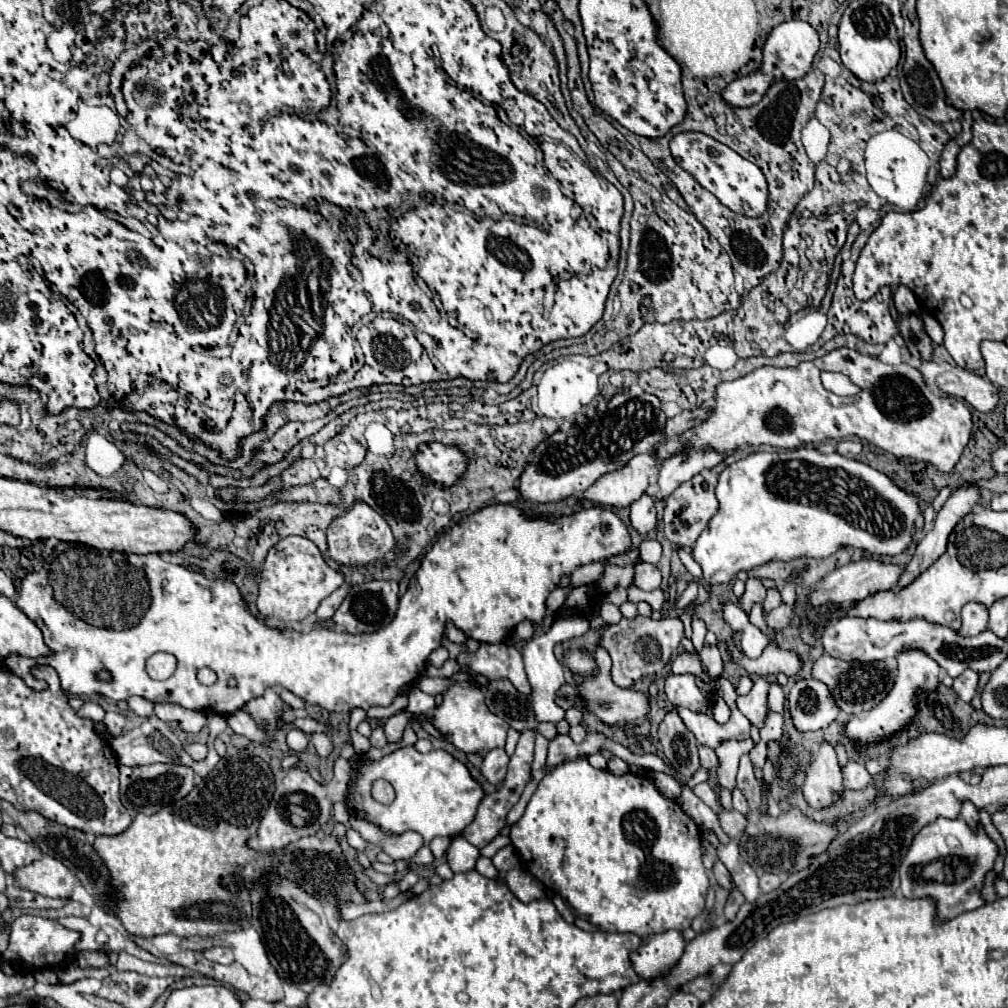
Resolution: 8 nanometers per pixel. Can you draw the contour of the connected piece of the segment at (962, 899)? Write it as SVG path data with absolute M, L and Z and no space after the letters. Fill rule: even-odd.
M935 819L925 825L901 861L901 891L909 899L933 897L937 901L937 921L947 921L963 911L983 905L981 887L999 855L997 843L987 835L983 823L971 827L965 819Z

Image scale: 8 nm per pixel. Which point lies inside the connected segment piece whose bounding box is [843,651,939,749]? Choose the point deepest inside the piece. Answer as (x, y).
(917, 672)

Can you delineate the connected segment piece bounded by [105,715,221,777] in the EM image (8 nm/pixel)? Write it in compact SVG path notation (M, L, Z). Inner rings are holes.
M151 715L145 723L141 723L139 727L133 727L129 731L125 731L123 735L109 735L105 731L105 737L109 739L115 755L117 755L117 761L121 765L129 765L129 767L135 767L135 765L151 765L151 763L175 763L175 765L185 765L185 767L191 767L195 771L195 775L199 777L207 777L213 767L219 763L219 755L213 751L213 743L209 743L209 755L203 759L203 761L195 761L187 755L187 751L181 747L181 741L177 739L177 735L169 729L169 725L165 721L161 721L157 715Z

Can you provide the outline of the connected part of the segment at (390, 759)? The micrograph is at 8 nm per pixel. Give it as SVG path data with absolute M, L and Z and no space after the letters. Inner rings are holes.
M403 747L375 763L359 761L355 775L355 787L351 787L347 793L347 805L351 815L363 817L379 825L383 831L415 831L423 837L425 843L431 843L433 837L461 835L465 827L473 821L477 807L485 797L483 787L471 777L469 769L445 749L433 749L423 755L415 747ZM375 779L387 779L393 785L397 793L393 803L381 805L371 797L371 785Z

